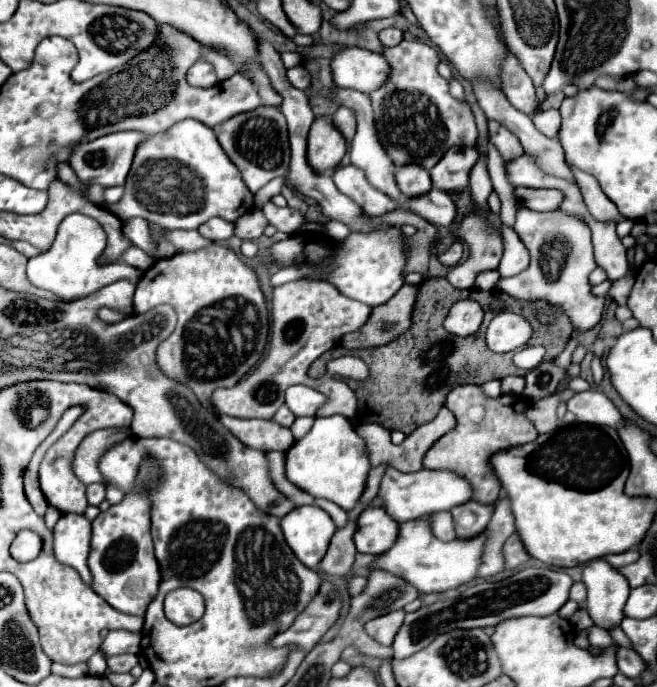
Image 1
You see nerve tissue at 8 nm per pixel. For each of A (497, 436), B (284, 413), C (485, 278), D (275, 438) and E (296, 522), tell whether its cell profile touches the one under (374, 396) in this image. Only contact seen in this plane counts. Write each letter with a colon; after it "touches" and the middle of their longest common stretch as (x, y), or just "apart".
A: touches (458, 385)
B: apart
C: touches (483, 289)
D: apart
E: apart

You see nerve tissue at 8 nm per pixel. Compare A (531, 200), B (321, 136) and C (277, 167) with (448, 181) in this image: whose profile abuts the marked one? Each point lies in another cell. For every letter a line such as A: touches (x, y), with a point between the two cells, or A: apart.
A: apart
B: apart
C: apart

